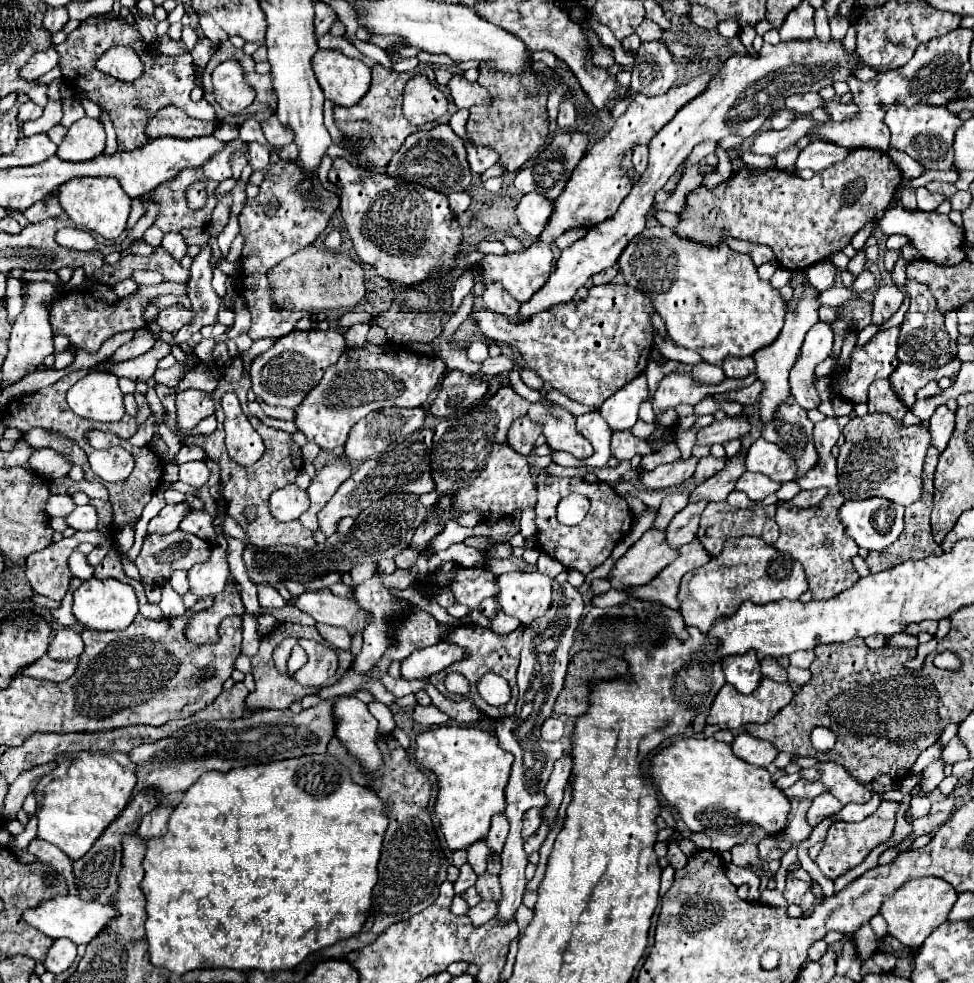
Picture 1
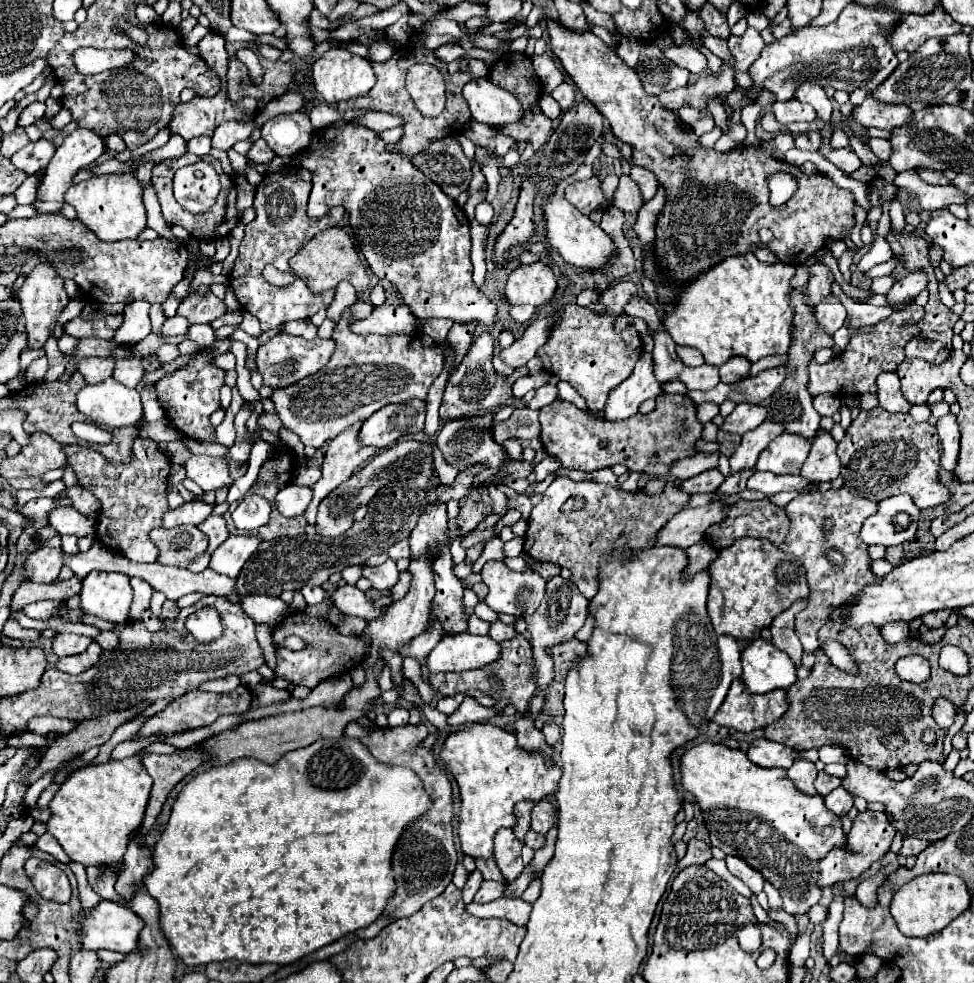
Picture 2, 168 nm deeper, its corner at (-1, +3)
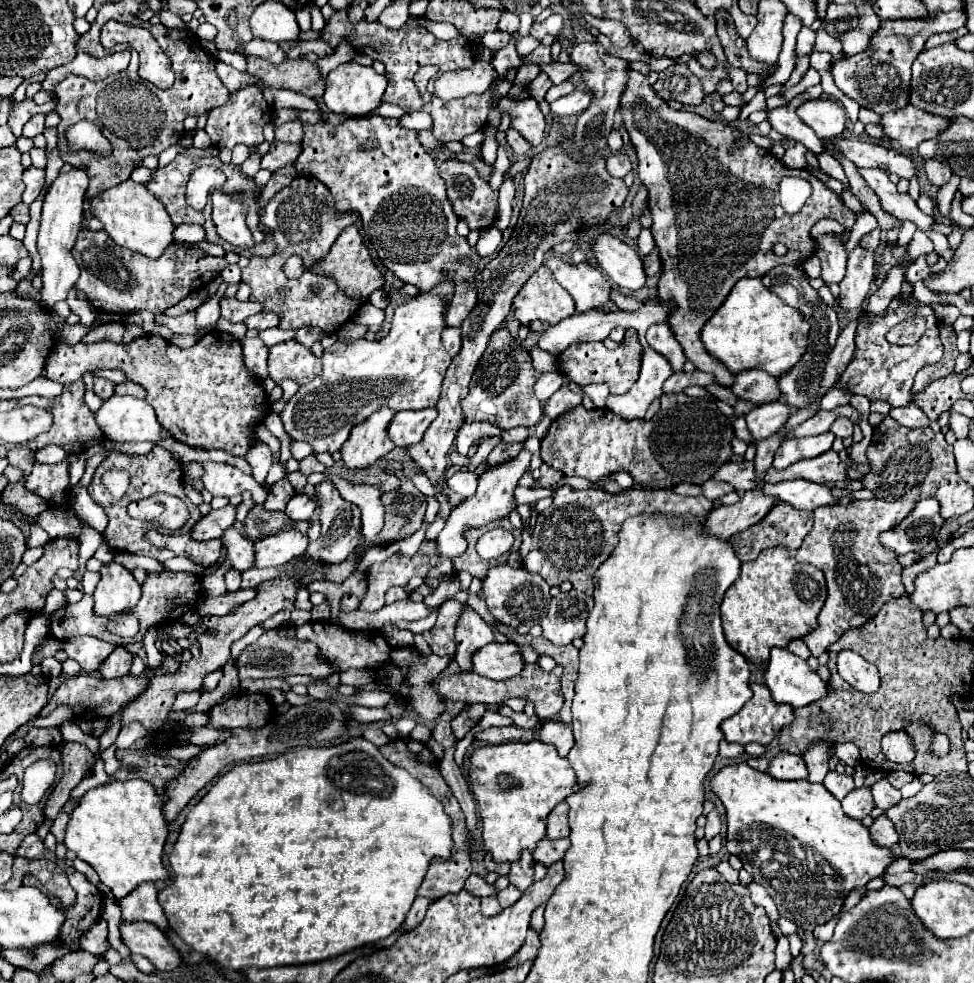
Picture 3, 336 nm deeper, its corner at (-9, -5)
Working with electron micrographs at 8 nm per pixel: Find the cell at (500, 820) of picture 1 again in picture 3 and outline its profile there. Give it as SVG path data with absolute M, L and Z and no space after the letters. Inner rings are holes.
M522 852L522 858L516 860L510 868L510 884L516 886L518 890L526 890L532 884L532 874L534 874L534 860L530 852Z

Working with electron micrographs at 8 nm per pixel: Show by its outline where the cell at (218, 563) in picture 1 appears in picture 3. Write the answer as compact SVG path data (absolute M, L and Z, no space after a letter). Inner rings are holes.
M300 530L280 532L278 536L268 536L260 540L256 546L256 568L282 566L294 558L300 558L308 548L308 536Z

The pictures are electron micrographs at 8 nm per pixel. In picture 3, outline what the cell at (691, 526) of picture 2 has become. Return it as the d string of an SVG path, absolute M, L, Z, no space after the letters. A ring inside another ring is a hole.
M760 490L744 492L736 504L718 506L710 512L706 532L718 538L730 538L752 524L758 524L772 510L772 504L778 504L774 496L764 496Z

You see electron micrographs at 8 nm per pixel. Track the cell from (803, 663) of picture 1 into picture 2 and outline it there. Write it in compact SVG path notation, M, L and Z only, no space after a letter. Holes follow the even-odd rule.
M846 488L798 494L790 504L784 506L790 518L790 532L780 544L780 550L794 554L804 564L810 584L810 604L796 616L796 634L802 642L804 652L814 652L820 646L816 632L824 626L828 608L850 600L866 584L878 580L870 572L870 556L866 552L866 544L858 538L862 522L874 514L876 508L876 502L856 496Z

